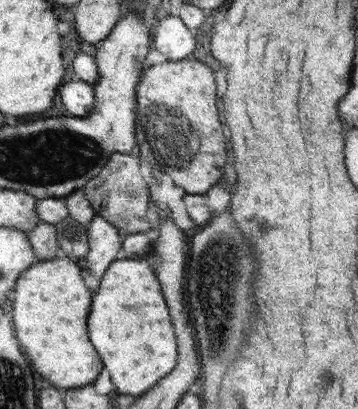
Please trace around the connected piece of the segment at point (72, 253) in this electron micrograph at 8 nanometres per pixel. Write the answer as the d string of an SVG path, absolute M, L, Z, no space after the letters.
M67 217L55 225L57 228L57 242L67 257L79 259L89 252L87 226Z

